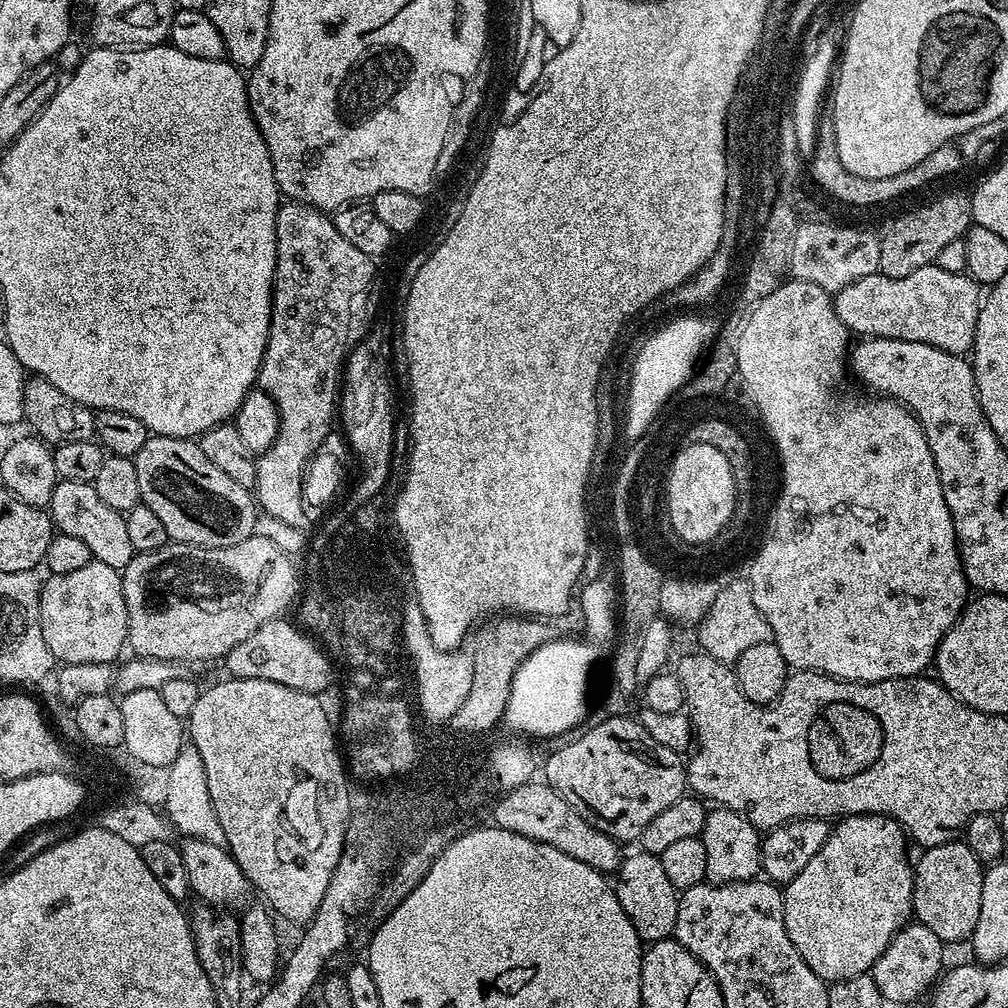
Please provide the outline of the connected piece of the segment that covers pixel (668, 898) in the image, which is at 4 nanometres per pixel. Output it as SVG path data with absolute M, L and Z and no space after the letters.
M636 850L633 856L625 855L615 873L614 887L618 902L622 910L626 910L641 941L667 940L675 933L680 898L678 889L666 878L666 870L662 870L659 855L643 850Z

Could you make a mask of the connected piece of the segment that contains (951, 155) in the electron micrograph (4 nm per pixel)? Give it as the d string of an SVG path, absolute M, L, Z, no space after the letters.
M828 114L820 117L817 144L819 151L816 152L816 175L820 178L820 183L824 184L829 191L835 192L837 196L851 202L853 209L856 210L872 208L875 204L888 204L891 200L914 191L915 188L924 188L927 184L942 179L943 176L954 175L959 170L960 164L962 165L962 153L955 143L951 143L938 146L938 150L926 154L926 158L922 158L918 166L910 166L910 170L902 170L902 174L894 174L890 178L858 178L858 174L850 174L850 170L846 170L846 166L842 166L838 158L834 122Z

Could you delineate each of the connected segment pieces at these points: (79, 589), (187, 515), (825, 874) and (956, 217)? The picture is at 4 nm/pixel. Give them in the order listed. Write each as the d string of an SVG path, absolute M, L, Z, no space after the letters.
M100 560L82 566L82 570L70 570L70 574L49 575L40 590L40 635L49 653L64 664L108 664L123 648L128 638L128 611L124 597L124 581L117 569L106 566Z
M152 434L134 459L138 470L140 503L150 506L150 510L158 514L162 526L166 526L169 541L196 544L200 548L225 548L238 546L238 542L246 542L246 538L255 533L258 504L253 493L238 486L238 482L234 482L234 478L227 476L223 470L218 470L218 466L214 466L214 462L210 462L210 458L202 454L195 439L183 440Z
M871 814L867 816L845 816L835 821L822 850L818 850L818 854L814 854L814 858L810 858L810 862L806 862L806 866L802 866L802 874L794 877L783 889L786 934L790 934L790 942L794 942L794 950L798 950L798 954L802 954L802 962L806 962L806 966L810 966L810 970L814 970L814 974L818 974L825 982L835 982L871 973L872 967L878 962L878 958L882 958L882 954L890 946L892 939L900 933L905 924L913 919L912 891L916 877L913 861L911 859L908 861L907 843L909 844L906 833L897 820Z
M960 192L940 196L898 217L880 236L879 275L906 278L906 274L914 274L914 270L935 262L938 250L942 250L942 246L947 246L949 242L961 239L973 223L972 201Z

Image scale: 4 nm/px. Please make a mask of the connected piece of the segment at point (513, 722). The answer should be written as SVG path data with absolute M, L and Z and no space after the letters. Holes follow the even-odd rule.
M608 606L608 610L608 622L584 624L581 637L550 641L523 660L511 682L502 719L504 724L522 734L548 738L576 727L583 720L590 670L598 660L606 660L613 653L618 638L618 608ZM551 650L554 654L550 654Z

